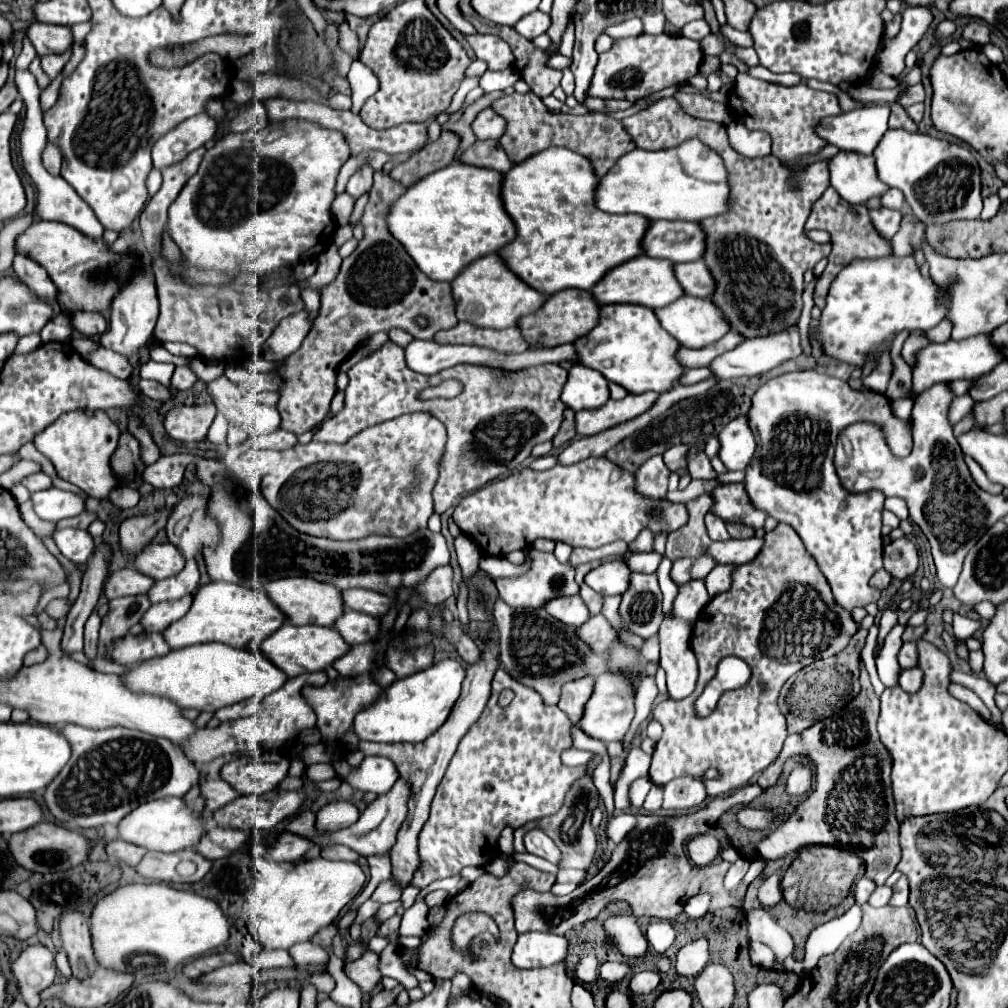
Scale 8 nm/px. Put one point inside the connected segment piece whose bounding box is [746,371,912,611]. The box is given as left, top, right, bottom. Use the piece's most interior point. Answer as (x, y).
(796, 417)

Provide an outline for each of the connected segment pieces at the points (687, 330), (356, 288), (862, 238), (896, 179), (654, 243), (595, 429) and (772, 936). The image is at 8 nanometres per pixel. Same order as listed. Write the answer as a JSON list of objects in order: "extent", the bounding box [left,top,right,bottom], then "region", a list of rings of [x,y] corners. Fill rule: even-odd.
[{"extent":[654,295,728,349],"region":[[[684,295],[672,305],[654,309],[654,313],[662,329],[690,349],[700,349],[728,333],[728,321],[720,317],[720,311],[708,299]]]},{"extent":[278,171,458,435],"region":[[[384,171],[374,173],[374,185],[362,215],[364,239],[358,243],[354,253],[342,261],[338,277],[322,291],[320,315],[300,349],[278,367],[280,375],[286,379],[278,401],[278,413],[282,417],[280,427],[286,431],[296,435],[304,433],[326,417],[330,401],[336,395],[338,365],[350,357],[368,335],[404,329],[414,339],[432,339],[434,333],[458,325],[450,285],[424,277],[408,253],[404,253],[402,245],[386,231],[384,221],[388,209],[400,193],[404,193],[404,185],[400,181],[394,181]],[[416,315],[426,315],[430,319],[430,327],[420,329],[414,323]]]},{"extent":[806,187,892,309],"region":[[[828,187],[824,191],[824,195],[814,203],[812,207],[812,213],[806,221],[806,229],[824,229],[830,233],[832,237],[832,253],[828,257],[828,267],[826,271],[820,275],[818,279],[818,287],[814,291],[814,301],[816,305],[822,309],[824,303],[826,303],[826,295],[828,295],[828,289],[830,289],[830,283],[832,279],[836,277],[836,273],[846,267],[848,263],[852,263],[854,259],[880,259],[880,257],[888,257],[892,253],[892,247],[890,247],[890,241],[884,239],[876,227],[872,225],[870,217],[868,217],[868,209],[866,205],[852,205],[848,201],[844,201],[832,187]]]},{"extent":[874,129,982,223],"region":[[[888,129],[874,149],[876,173],[882,183],[904,193],[912,213],[928,223],[978,219],[982,211],[980,167],[976,157],[958,145],[906,129]]]},{"extent":[642,221,704,263],"region":[[[652,221],[642,239],[642,253],[672,263],[702,259],[704,237],[700,225],[690,221]]]},{"extent":[576,393,660,435],"region":[[[642,393],[642,395],[628,395],[622,401],[610,399],[604,407],[592,411],[578,411],[576,413],[576,431],[578,435],[596,435],[606,429],[612,429],[620,423],[626,423],[642,413],[646,413],[660,393]]]},{"extent":[746,907,794,973],"region":[[[762,907],[746,913],[746,921],[748,921],[750,941],[760,941],[772,949],[776,961],[770,969],[776,973],[784,973],[784,959],[788,955],[792,955],[792,949],[794,949],[790,933],[786,929],[782,929],[780,925],[776,925],[772,921],[770,913]]]}]

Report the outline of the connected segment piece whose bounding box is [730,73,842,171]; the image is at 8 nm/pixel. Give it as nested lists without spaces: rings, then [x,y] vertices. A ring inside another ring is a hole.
[[[742,73],[736,77],[736,85],[730,93],[730,109],[734,121],[744,123],[748,129],[762,129],[772,137],[772,153],[784,163],[790,163],[792,171],[798,171],[796,161],[802,155],[818,153],[826,141],[816,137],[814,127],[816,121],[828,115],[840,115],[838,97],[832,93],[810,89],[806,83],[800,83],[796,87],[782,87],[768,81],[760,81],[750,77],[748,73]]]

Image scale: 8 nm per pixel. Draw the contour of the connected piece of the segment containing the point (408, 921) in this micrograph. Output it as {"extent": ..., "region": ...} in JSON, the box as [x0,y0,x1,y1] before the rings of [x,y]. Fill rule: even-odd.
{"extent":[398,881,440,937],"region":[[[434,881],[434,883],[426,885],[424,889],[420,889],[414,905],[410,909],[406,909],[404,915],[402,915],[402,923],[400,923],[400,929],[398,929],[400,937],[404,937],[404,935],[418,935],[420,937],[430,929],[430,925],[426,921],[428,907],[424,903],[424,895],[428,895],[428,893],[432,893],[436,889],[440,889],[440,881]]]}

